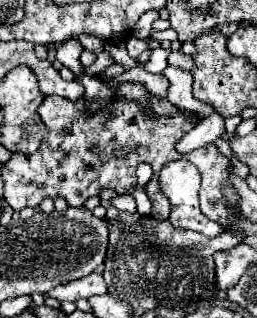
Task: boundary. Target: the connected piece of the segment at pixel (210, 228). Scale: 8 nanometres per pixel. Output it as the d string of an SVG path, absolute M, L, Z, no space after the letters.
M177 160L163 166L159 184L163 194L171 200L171 216L169 222L175 228L197 230L205 236L219 236L225 228L213 220L209 220L199 210L199 184L201 174L189 160Z

